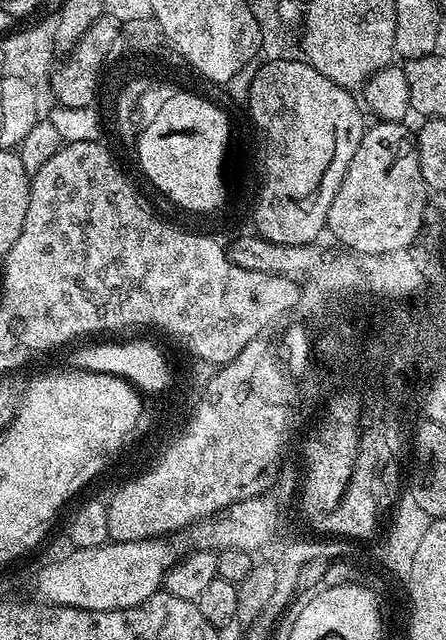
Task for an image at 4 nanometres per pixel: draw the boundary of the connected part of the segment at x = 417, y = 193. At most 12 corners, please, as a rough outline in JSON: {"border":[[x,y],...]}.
{"border":[[401,121],[362,134],[326,229],[355,254],[400,251],[428,202]]}

